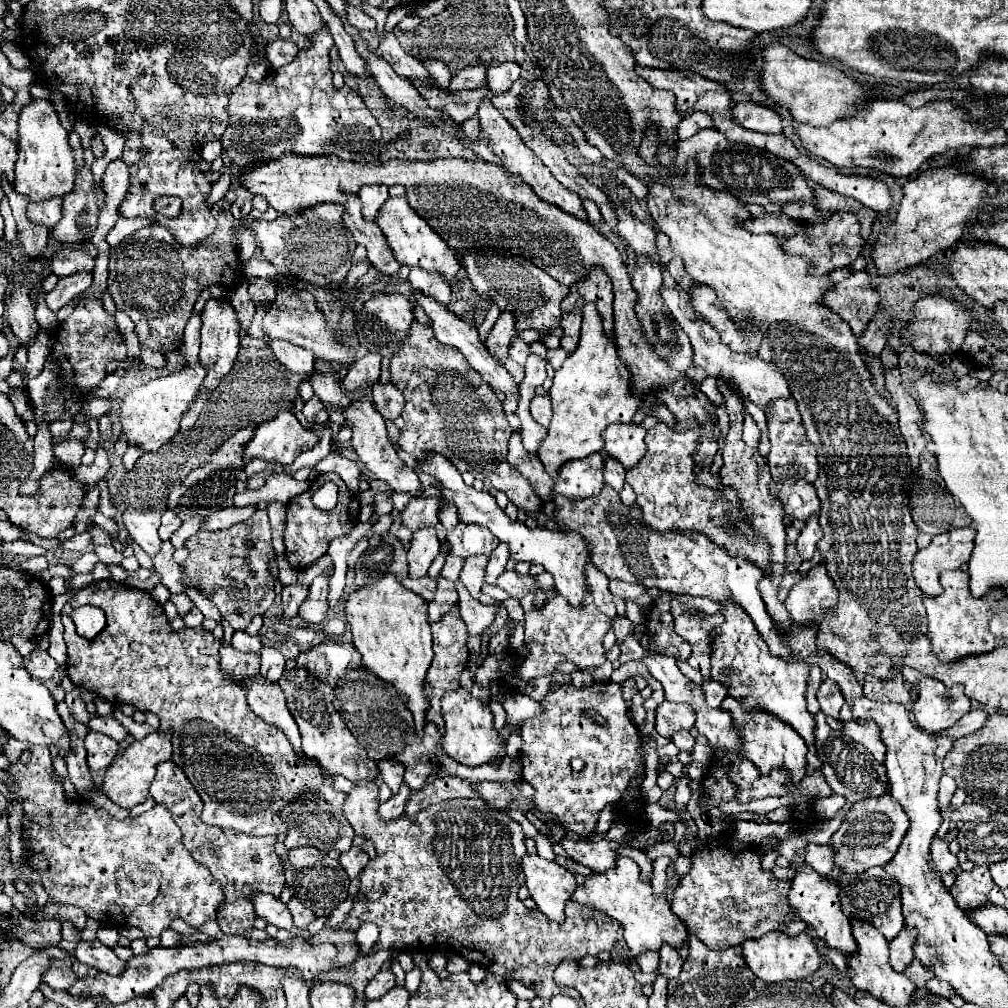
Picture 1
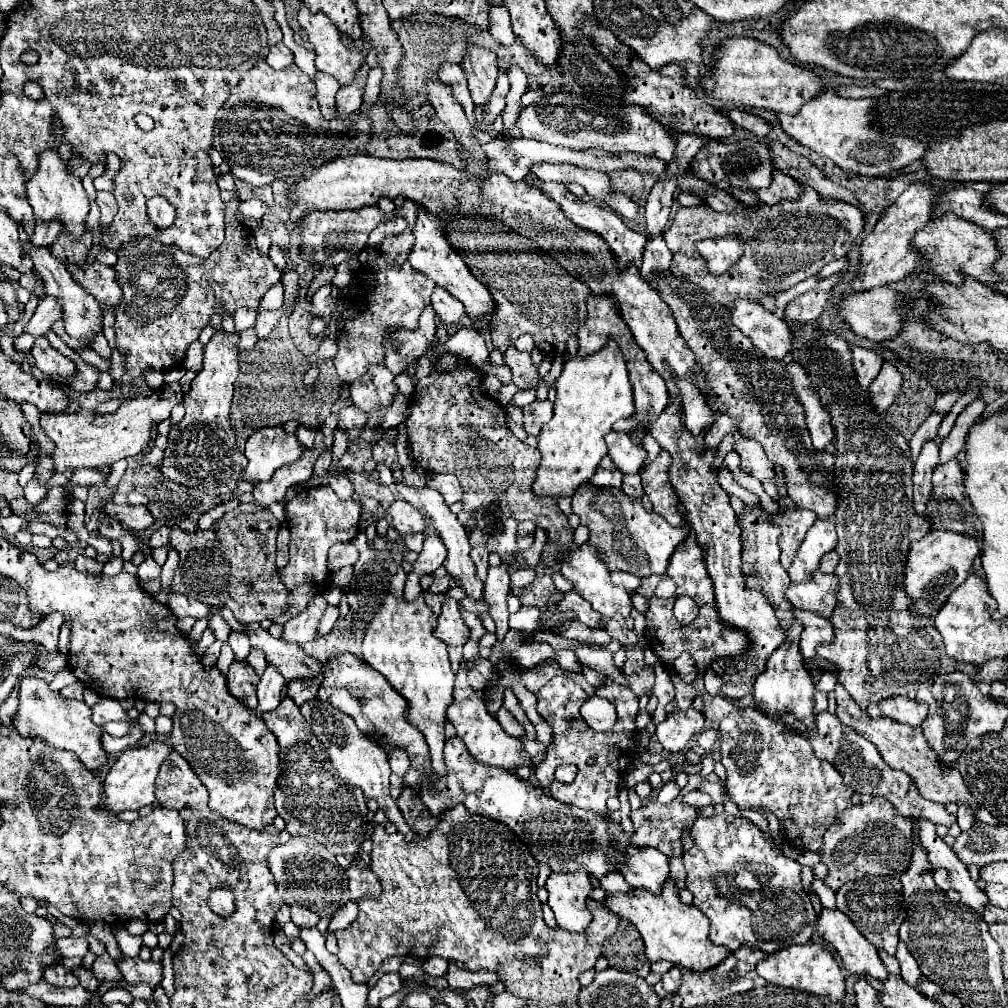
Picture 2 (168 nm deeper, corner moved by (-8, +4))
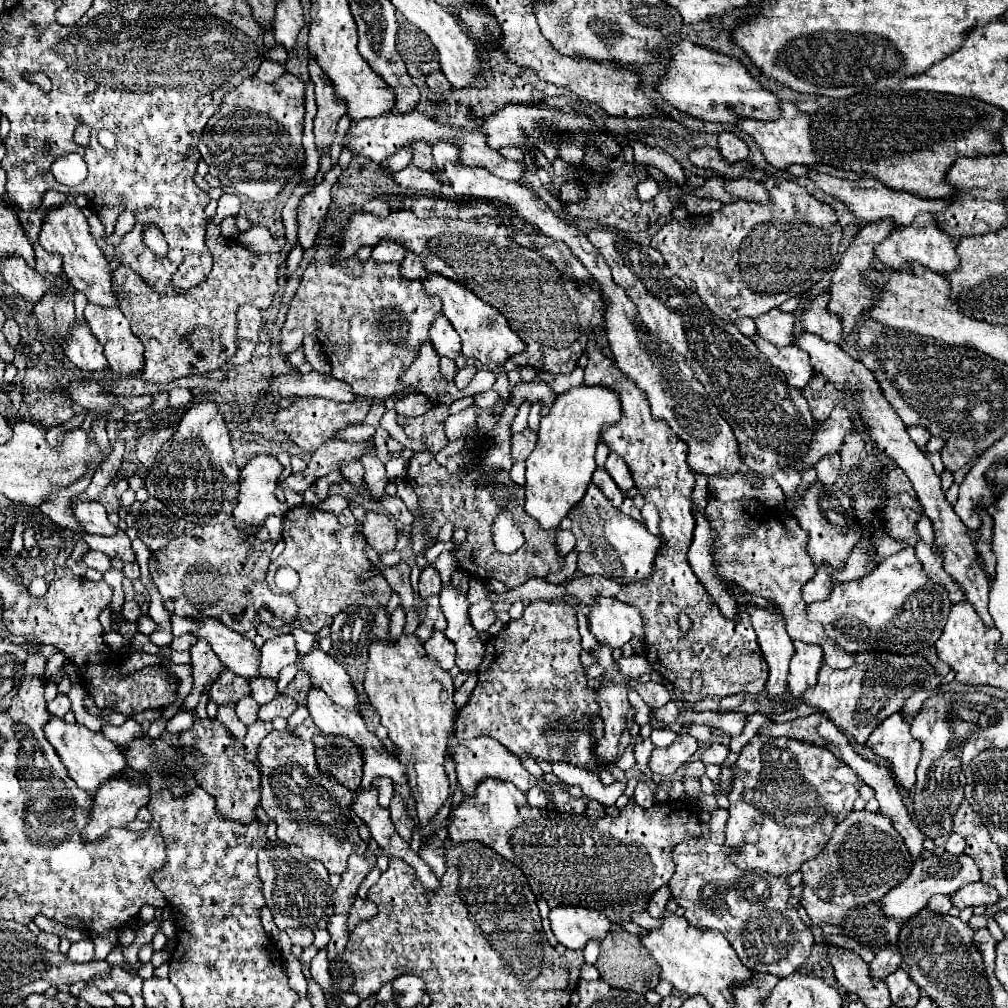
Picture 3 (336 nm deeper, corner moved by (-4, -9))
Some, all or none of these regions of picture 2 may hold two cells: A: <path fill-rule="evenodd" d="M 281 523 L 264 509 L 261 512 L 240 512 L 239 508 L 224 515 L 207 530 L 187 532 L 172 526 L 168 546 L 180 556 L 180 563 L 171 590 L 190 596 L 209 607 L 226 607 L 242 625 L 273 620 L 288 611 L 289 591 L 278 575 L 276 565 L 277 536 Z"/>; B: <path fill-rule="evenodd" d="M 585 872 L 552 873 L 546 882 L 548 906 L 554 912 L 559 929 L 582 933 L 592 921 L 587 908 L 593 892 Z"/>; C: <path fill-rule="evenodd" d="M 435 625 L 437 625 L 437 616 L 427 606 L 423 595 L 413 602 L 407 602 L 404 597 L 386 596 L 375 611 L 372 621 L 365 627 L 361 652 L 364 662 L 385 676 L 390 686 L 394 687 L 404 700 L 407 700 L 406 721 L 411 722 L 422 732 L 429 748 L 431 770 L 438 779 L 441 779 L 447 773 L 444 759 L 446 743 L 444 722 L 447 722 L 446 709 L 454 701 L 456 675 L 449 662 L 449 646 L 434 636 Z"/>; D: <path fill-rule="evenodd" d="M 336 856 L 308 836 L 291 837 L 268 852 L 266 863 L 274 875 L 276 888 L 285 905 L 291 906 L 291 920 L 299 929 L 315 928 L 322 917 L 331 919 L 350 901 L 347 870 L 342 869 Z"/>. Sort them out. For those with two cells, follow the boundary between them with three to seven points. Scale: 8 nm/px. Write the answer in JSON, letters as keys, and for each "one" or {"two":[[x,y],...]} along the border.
{"A":"one","B":"one","C":"one","D":{"two":[[291,907],[293,905],[305,907],[320,918]]}}

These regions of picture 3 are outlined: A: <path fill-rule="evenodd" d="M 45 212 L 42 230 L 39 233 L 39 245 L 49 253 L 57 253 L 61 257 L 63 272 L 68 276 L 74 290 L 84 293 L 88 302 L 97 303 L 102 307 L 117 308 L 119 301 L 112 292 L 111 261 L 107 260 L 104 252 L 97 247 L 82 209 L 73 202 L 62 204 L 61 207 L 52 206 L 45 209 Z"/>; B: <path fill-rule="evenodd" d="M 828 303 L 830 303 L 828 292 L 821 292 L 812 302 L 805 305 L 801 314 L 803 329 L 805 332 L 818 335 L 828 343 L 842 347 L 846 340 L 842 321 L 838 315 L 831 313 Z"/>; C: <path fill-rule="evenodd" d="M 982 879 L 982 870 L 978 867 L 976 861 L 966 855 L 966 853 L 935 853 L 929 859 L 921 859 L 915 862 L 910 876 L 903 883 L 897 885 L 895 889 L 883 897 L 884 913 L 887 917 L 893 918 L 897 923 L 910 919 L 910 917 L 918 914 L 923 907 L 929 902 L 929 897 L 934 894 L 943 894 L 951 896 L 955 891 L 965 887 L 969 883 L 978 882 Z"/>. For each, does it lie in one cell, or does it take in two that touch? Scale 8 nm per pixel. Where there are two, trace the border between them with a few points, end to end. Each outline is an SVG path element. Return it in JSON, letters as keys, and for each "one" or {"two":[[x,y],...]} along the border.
{"A":"one","B":"one","C":"one"}

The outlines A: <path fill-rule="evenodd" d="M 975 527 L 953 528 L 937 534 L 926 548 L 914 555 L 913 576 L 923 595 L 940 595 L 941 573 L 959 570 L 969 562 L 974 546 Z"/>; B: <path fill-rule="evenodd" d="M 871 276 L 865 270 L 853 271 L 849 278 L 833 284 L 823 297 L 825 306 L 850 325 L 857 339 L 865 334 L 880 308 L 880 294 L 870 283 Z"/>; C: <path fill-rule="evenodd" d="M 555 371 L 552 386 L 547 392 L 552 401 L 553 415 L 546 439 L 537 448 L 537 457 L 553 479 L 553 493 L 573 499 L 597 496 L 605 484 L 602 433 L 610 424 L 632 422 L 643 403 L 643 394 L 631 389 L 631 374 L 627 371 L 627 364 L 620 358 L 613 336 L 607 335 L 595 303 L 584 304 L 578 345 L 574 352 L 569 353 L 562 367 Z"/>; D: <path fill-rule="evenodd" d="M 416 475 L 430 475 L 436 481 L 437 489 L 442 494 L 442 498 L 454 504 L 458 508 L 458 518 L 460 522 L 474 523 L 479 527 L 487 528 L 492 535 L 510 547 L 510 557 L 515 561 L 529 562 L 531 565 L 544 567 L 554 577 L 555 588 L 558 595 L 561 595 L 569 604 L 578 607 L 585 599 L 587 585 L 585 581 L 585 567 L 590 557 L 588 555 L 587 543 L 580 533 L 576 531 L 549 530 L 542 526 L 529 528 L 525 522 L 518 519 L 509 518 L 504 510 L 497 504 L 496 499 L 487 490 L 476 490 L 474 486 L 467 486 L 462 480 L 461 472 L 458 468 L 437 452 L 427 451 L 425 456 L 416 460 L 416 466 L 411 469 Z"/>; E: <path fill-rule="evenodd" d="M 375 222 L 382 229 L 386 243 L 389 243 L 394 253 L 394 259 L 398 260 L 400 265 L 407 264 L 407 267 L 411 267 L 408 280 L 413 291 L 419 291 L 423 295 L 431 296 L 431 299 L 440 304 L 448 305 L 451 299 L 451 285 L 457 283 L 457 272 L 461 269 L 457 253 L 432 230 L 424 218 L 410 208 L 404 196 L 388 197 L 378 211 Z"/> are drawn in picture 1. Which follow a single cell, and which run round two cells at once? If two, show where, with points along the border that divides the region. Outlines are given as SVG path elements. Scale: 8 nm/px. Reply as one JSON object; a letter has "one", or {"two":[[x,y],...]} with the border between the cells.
{"A":"one","B":"one","C":{"two":[[600,453],[595,451],[584,457],[570,459],[552,478]]},"D":"one","E":{"two":[[411,267],[419,266],[424,270],[433,270],[451,284]]}}

